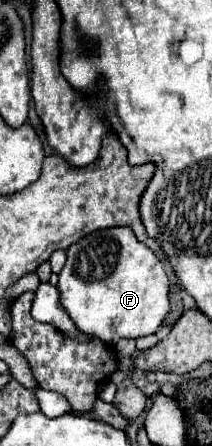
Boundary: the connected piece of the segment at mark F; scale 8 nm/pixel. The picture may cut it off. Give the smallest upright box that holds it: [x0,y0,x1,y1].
[56,227,170,345]

